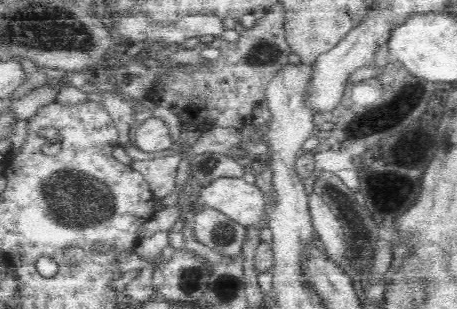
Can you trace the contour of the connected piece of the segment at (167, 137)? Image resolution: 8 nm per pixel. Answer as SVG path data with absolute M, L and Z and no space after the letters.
M146 118L136 126L134 142L144 152L160 152L168 148L177 148L178 143L174 142L170 126L162 118Z

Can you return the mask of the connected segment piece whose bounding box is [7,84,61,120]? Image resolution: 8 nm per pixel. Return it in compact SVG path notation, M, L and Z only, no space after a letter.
M44 84L36 87L27 95L19 99L7 101L11 106L16 116L21 119L29 120L33 118L44 105L53 103L57 99L57 94L61 91L61 86L52 86L51 84Z

